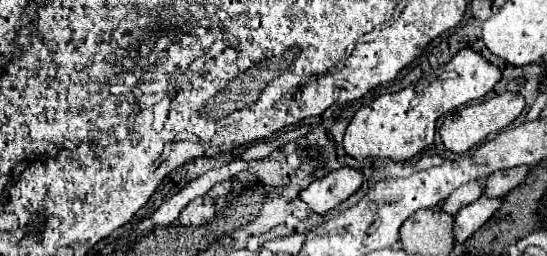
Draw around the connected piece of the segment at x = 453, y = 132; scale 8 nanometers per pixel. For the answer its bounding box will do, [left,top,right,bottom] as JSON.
[439,92,525,154]

